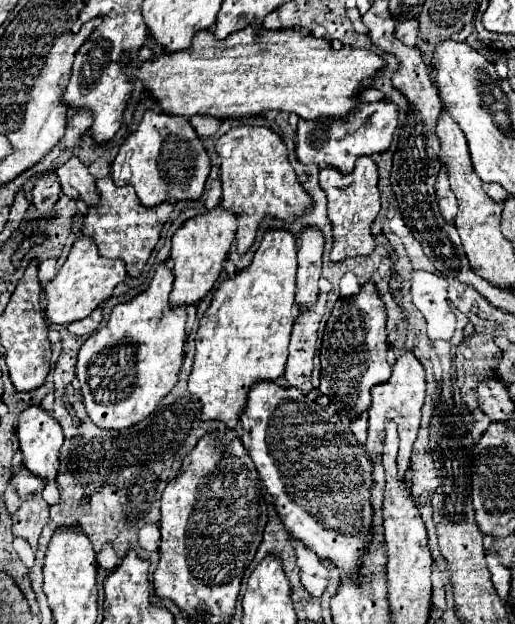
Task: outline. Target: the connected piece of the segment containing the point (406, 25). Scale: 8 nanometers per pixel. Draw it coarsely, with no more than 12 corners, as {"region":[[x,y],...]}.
{"region":[[402,21],[394,29],[394,37],[414,47],[418,21]]}

